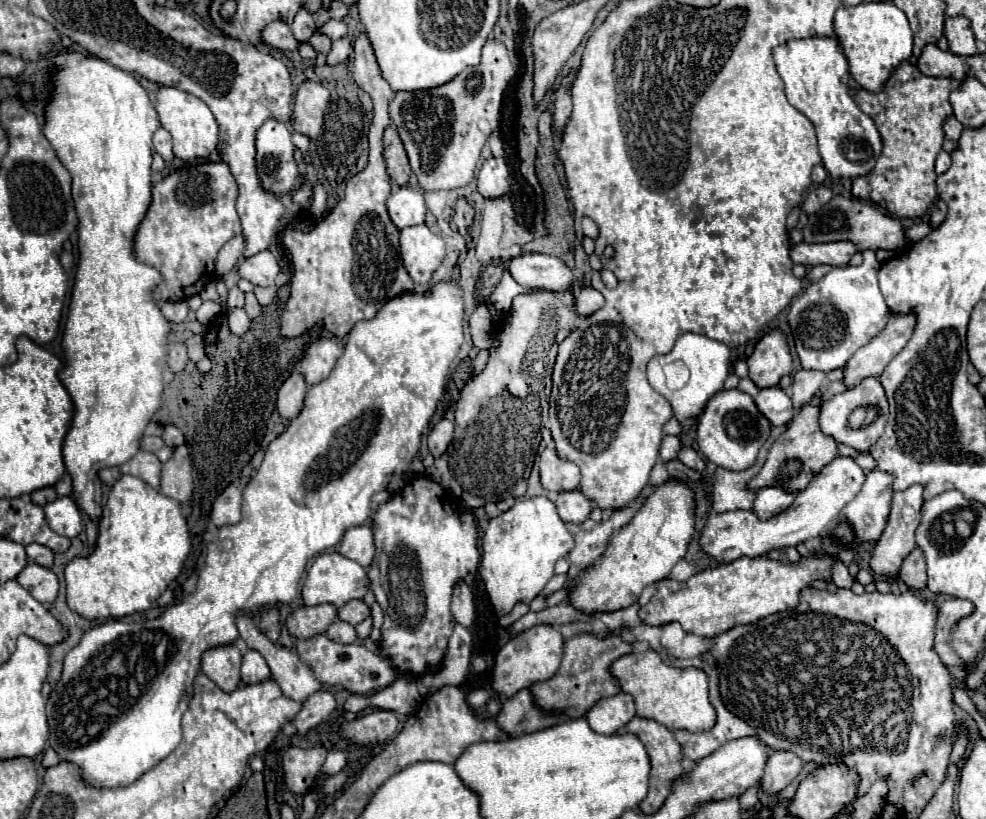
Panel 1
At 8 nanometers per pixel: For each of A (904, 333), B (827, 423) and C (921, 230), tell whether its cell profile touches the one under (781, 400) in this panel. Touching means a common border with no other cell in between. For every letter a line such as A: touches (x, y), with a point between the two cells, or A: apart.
A: apart
B: apart
C: apart

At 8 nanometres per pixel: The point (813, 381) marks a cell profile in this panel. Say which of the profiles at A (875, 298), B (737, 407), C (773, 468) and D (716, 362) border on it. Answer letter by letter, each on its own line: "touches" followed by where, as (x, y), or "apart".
A: touches (815, 369)
B: apart
C: touches (804, 405)
D: apart

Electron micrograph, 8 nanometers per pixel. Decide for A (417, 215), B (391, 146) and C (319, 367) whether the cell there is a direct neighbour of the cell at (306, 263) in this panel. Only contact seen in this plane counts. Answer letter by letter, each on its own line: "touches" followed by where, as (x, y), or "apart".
A: touches (388, 213)
B: touches (385, 158)
C: touches (332, 337)

